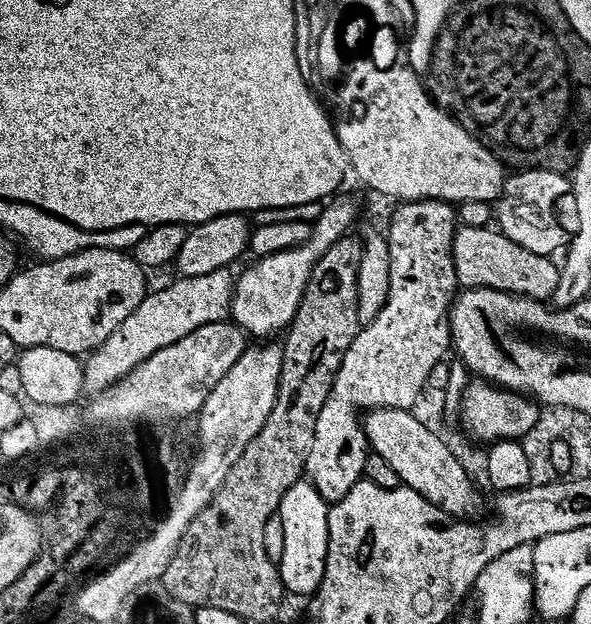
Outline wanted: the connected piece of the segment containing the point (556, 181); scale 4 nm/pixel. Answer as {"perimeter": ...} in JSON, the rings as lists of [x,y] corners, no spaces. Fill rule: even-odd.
{"perimeter":[[[525,168],[512,175],[505,179],[503,195],[494,204],[494,220],[499,231],[534,254],[552,256],[556,251],[560,252],[569,243],[570,236],[568,232],[564,233],[556,217],[556,203],[569,195],[569,177],[563,172],[541,168]]]}

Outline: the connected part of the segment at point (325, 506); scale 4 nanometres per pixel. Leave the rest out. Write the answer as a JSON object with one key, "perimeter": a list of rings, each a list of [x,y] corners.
{"perimeter":[[[302,478],[286,490],[280,503],[278,515],[282,518],[282,558],[278,561],[280,580],[285,593],[311,597],[322,582],[328,549],[329,501],[318,494],[318,490],[307,478]]]}

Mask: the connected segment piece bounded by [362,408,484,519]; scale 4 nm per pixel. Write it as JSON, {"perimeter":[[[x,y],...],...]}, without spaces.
{"perimeter":[[[376,408],[365,413],[362,420],[364,434],[373,453],[386,460],[401,483],[422,494],[432,505],[459,519],[473,519],[484,502],[467,470],[442,440],[440,434],[427,430],[404,408]]]}

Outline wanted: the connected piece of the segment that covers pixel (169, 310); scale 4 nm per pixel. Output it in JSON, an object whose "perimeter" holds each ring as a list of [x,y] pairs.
{"perimeter":[[[231,267],[216,269],[198,277],[174,279],[173,284],[160,288],[157,292],[149,291],[139,306],[102,342],[97,348],[87,353],[83,361],[84,386],[92,394],[107,392],[113,384],[124,379],[129,372],[136,369],[137,364],[150,358],[162,346],[170,346],[170,342],[178,342],[178,338],[186,338],[190,330],[198,330],[198,326],[206,326],[214,320],[224,320],[232,307],[232,289],[234,272]]]}

